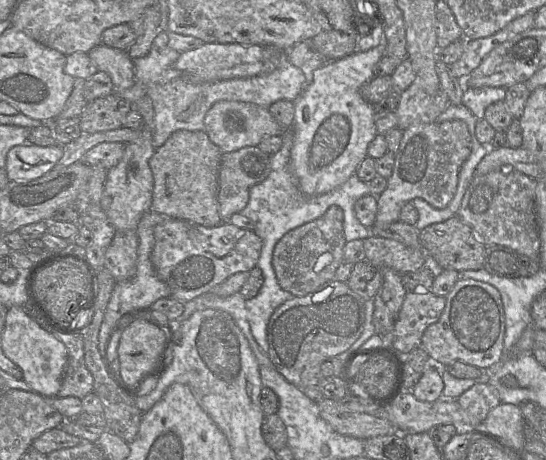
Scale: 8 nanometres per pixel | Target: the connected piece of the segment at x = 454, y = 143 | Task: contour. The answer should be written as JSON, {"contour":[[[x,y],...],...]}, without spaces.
{"contour":[[[461,120],[419,123],[403,130],[387,188],[377,197],[374,228],[385,229],[389,224],[400,221],[401,208],[414,198],[421,198],[436,209],[446,208],[455,195],[460,168],[471,149],[468,127]]]}

